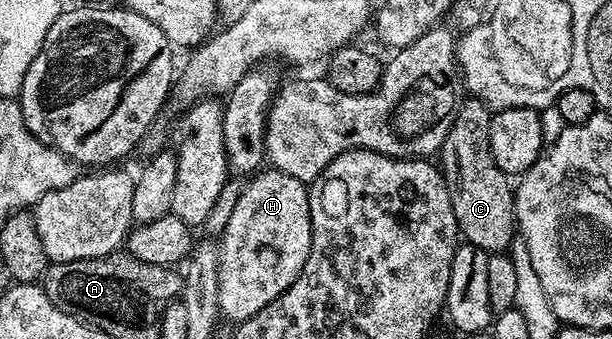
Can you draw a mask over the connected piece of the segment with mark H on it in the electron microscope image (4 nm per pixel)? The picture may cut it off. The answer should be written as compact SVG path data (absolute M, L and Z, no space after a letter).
M273 167L257 172L245 184L227 225L232 227L232 231L224 231L219 244L218 309L224 319L241 323L280 296L297 279L306 263L312 244L312 218L305 182Z

